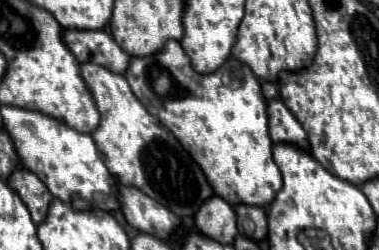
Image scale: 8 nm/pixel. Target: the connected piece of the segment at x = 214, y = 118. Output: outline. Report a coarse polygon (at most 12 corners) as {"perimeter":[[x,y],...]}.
{"perimeter":[[178,41],[132,57],[134,95],[226,203],[282,189],[266,99],[230,59]]}

